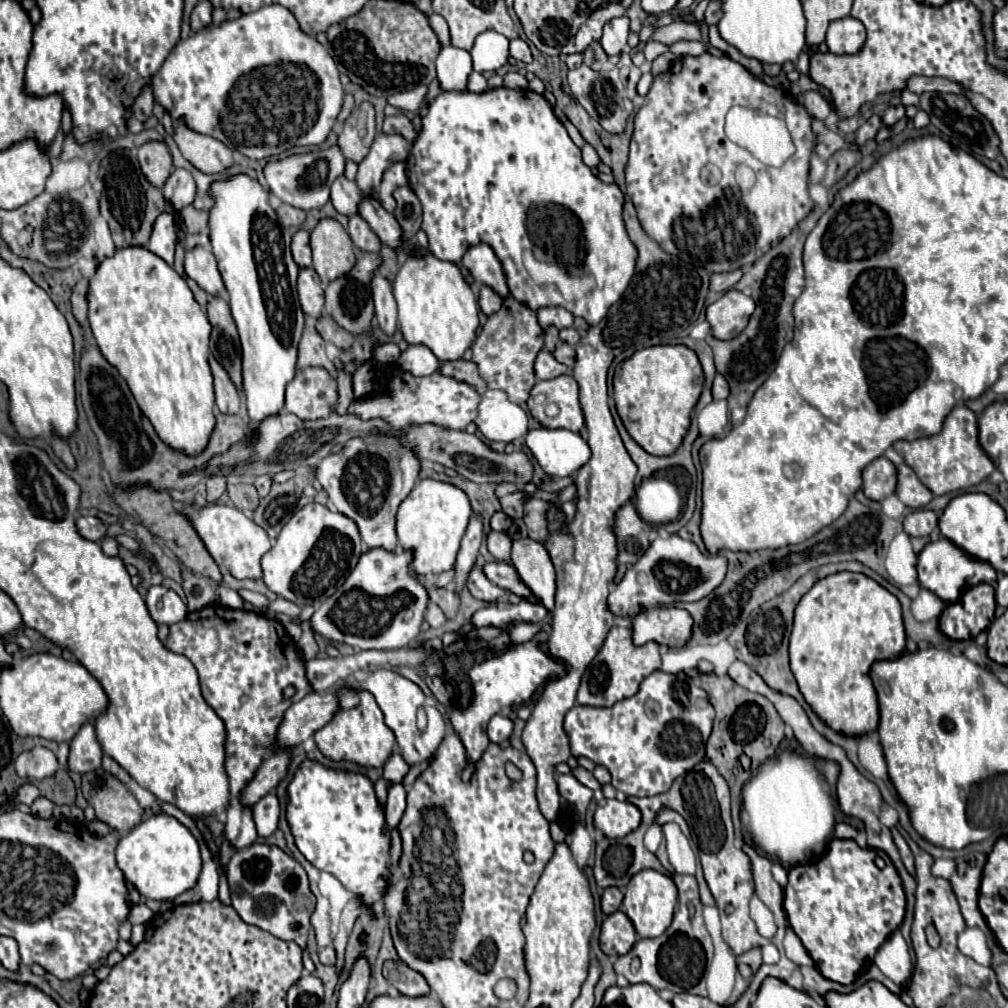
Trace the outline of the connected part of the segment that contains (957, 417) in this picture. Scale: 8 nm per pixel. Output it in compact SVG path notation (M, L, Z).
M957 405L949 413L943 431L939 435L915 439L915 441L897 441L895 449L905 457L905 463L917 473L921 483L933 495L945 495L951 491L969 489L981 483L983 479L987 479L995 471L993 461L985 455L985 451L981 451L979 445L977 415L965 405Z

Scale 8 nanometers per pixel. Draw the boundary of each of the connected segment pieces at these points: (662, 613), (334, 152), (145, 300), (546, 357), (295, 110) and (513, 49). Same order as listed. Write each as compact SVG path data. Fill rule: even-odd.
M655 607L631 619L631 639L637 647L655 641L667 647L683 647L691 637L693 619L685 609Z
M337 145L329 147L327 151L311 151L303 155L291 155L283 161L267 163L265 167L265 179L269 183L269 189L287 205L299 207L303 211L323 207L329 201L331 185L337 177L345 171L345 157L341 155L341 149Z
M127 247L127 249L119 249L111 259L105 259L89 285L89 319L91 319L91 331L99 343L99 349L103 351L105 359L117 367L117 371L125 377L129 389L133 391L133 397L137 399L137 405L141 407L143 415L153 423L157 435L161 437L161 441L171 447L173 451L179 451L183 455L201 455L201 451L207 447L211 435L213 435L213 427L215 427L215 391L213 391L213 375L209 369L209 335L211 335L211 323L207 319L207 315L199 309L197 301L193 299L191 289L187 287L185 279L179 277L175 273L173 267L169 267L163 259L159 259L157 255L153 255L149 249L143 247Z
M541 351L535 359L535 375L537 379L555 379L569 373L569 369L553 359L549 351Z
M269 5L269 7L261 7L259 11L255 13L247 13L247 15L241 15L239 19L235 21L225 21L221 25L209 25L193 35L189 35L187 39L181 39L175 49L171 51L171 55L165 59L165 63L161 65L159 73L151 79L151 91L153 91L153 97L155 97L155 103L159 103L169 115L173 121L179 121L183 119L185 125L191 129L191 131L197 131L197 133L203 133L203 135L209 135L221 143L225 143L225 147L231 147L243 155L247 155L249 159L267 159L267 157L273 157L273 155L279 155L291 147L299 147L299 145L321 145L329 131L333 129L335 125L335 119L341 111L341 105L343 105L343 87L341 87L341 81L339 81L339 71L337 71L337 65L333 61L333 57L325 51L325 47L321 43L317 43L317 39L313 35L305 35L297 23L297 19L293 17L293 13L281 5ZM285 65L305 65L307 69L311 69L313 73L285 73Z
M513 39L511 47L509 47L509 53L511 53L513 59L517 59L521 63L531 63L531 49L523 39Z

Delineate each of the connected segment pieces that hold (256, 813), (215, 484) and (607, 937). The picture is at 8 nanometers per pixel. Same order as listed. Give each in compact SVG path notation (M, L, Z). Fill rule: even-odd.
M273 793L265 795L261 801L257 801L253 805L253 821L257 827L257 835L259 837L271 837L273 831L277 829L279 823L279 801Z
M209 475L205 479L207 483L207 501L215 503L223 493L225 493L225 485L227 485L227 477L225 475Z
M615 911L601 925L601 951L609 957L627 955L637 941L633 923L623 911Z

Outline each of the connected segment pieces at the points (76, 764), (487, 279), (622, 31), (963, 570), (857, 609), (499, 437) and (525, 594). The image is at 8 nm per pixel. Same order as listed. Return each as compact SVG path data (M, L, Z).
M85 723L79 733L71 739L69 769L75 773L89 773L101 767L101 745L95 739L95 729L91 723Z
M487 243L469 247L469 251L465 251L461 263L469 269L469 273L473 275L473 279L477 283L489 285L501 297L509 297L509 287L507 287L507 279L505 279L501 261L497 259L497 255L493 253L493 249Z
M617 17L603 27L601 47L609 57L621 55L627 49L627 37L629 37L629 19Z
M943 537L923 547L917 561L917 573L919 573L919 585L925 587L927 591L933 591L943 603L957 603L957 599L961 599L961 595L965 595L965 591L969 591L969 587L975 587L977 583L995 585L997 581L997 573L989 563L971 559L967 553L963 553L949 539Z
M843 571L817 581L811 587L811 591L803 595L803 599L795 609L793 633L789 639L791 671L809 707L817 713L817 717L825 725L829 725L837 733L849 737L861 737L865 733L877 731L879 707L869 671L875 661L897 659L903 653L905 653L905 627L897 597L861 573Z
M487 389L481 395L475 425L489 441L513 443L527 433L527 413L511 403L503 391Z
M493 561L493 563L487 563L483 567L483 573L487 575L489 581L493 581L495 585L507 589L509 593L521 597L521 599L527 599L529 603L539 603L539 599L533 595L533 591L521 581L517 569L507 563L507 561Z

